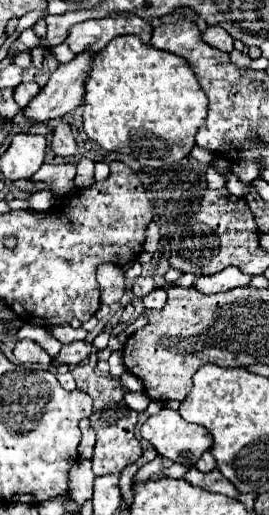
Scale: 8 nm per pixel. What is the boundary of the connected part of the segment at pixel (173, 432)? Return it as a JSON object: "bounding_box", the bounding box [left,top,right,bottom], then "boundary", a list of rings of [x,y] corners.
{"bounding_box":[140,408,212,468],"boundary":[[[162,408],[156,416],[150,416],[140,432],[160,456],[186,468],[192,468],[198,458],[212,448],[212,436],[206,428],[182,420],[182,416],[170,408]]]}

